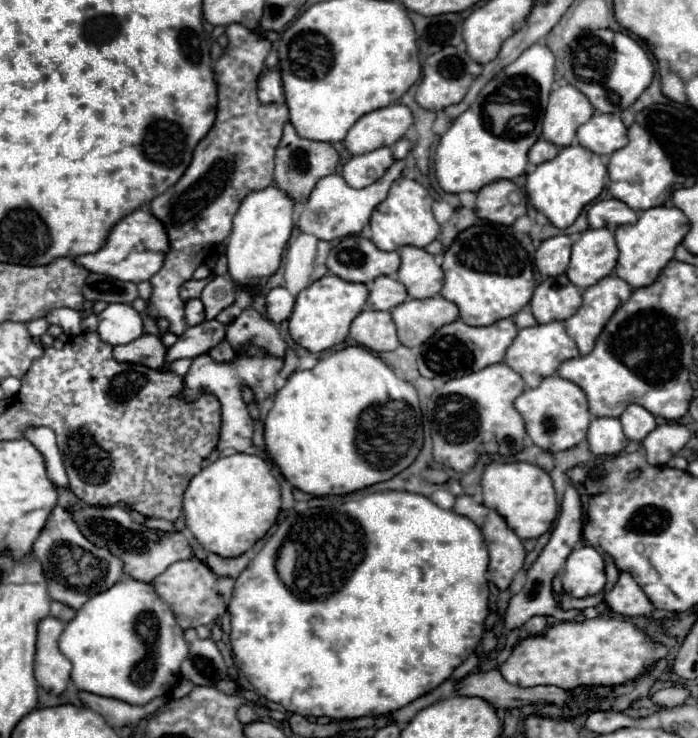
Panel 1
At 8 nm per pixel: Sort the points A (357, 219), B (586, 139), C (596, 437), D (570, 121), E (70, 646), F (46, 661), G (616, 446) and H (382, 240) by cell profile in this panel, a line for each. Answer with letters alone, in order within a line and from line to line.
A
B
C G
D
E
F
H

